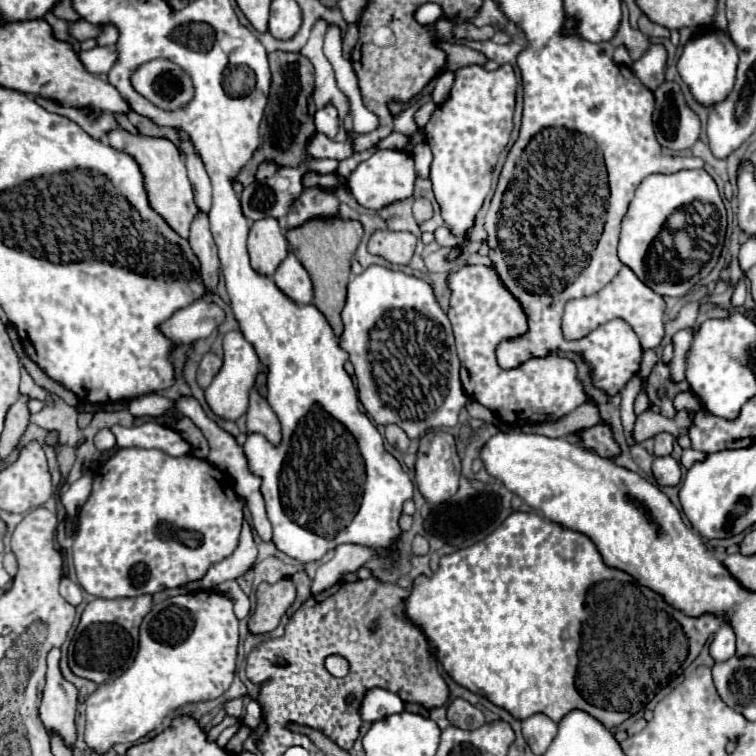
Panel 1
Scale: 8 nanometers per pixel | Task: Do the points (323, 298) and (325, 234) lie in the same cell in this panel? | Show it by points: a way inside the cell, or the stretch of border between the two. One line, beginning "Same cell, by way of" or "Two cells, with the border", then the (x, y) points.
Same cell, by way of (320, 266)

